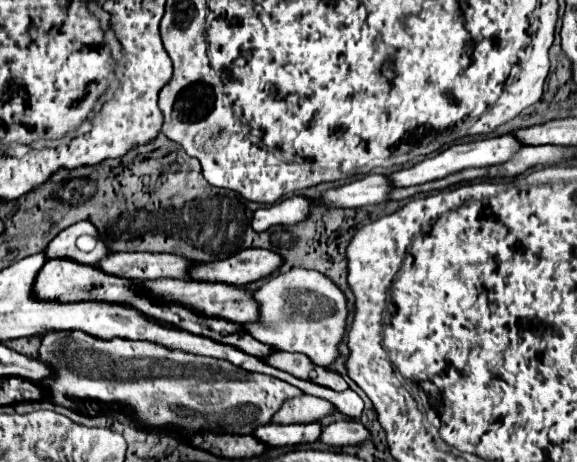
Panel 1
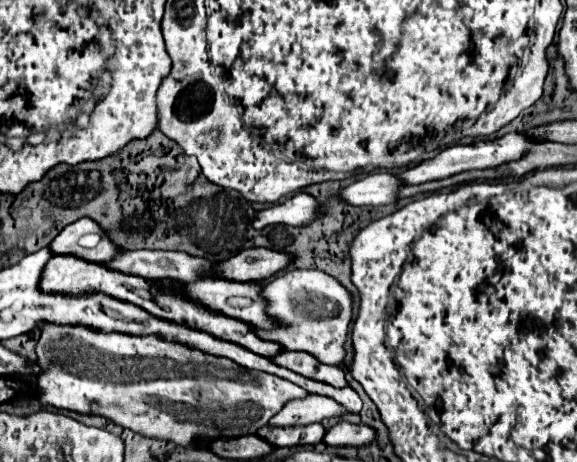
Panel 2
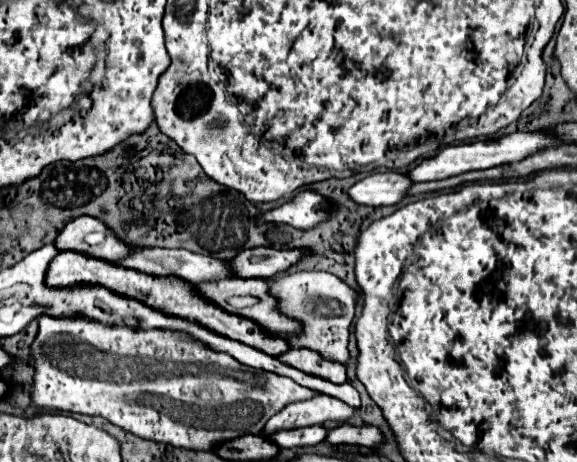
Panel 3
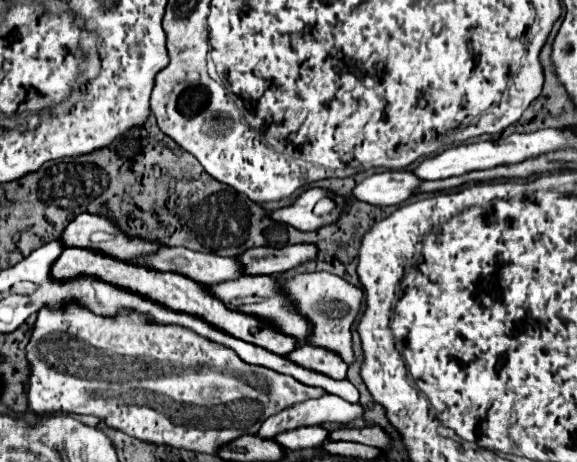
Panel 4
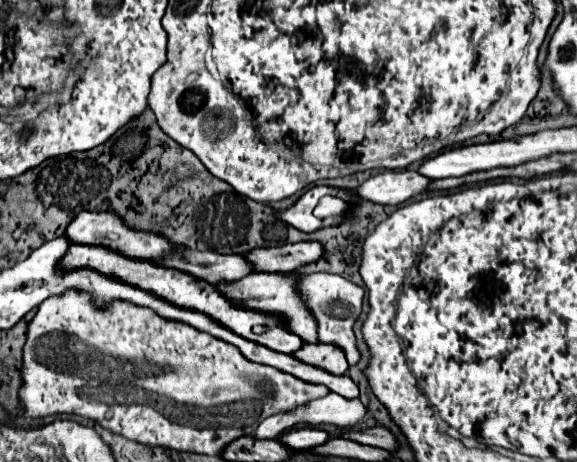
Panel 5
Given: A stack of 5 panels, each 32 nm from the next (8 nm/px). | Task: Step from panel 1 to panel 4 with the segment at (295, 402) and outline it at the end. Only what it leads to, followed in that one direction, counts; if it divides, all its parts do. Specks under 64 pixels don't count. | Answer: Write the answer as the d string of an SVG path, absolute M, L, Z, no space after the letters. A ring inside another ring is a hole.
M326 394L316 400L296 404L296 408L286 408L276 416L270 416L258 430L260 438L274 438L280 432L294 430L300 426L320 426L324 422L336 422L346 426L356 418L364 416L362 404L346 402L340 396Z

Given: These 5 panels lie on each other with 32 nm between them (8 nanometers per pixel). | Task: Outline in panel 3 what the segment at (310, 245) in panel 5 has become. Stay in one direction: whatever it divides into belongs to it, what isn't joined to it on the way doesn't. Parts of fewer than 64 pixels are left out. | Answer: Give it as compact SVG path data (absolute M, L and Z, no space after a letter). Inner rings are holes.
M252 248L232 260L234 272L240 278L274 278L286 272L306 256L304 248L274 250L274 248Z

